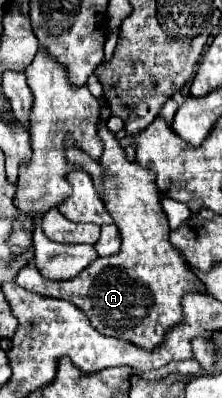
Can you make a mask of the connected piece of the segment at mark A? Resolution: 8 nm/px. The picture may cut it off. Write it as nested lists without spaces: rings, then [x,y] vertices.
[[[100,123],[98,135],[104,141],[100,163],[106,171],[104,189],[100,195],[104,197],[104,205],[120,229],[120,251],[112,257],[98,257],[80,275],[68,281],[46,279],[34,263],[28,263],[28,267],[18,273],[16,283],[28,291],[74,303],[88,315],[92,327],[102,335],[118,337],[140,349],[154,351],[160,343],[164,343],[168,331],[182,321],[184,295],[204,293],[206,287],[198,283],[194,271],[188,271],[188,265],[180,253],[170,245],[170,227],[162,215],[154,173],[142,169],[138,163],[130,163],[118,139],[106,125]]]

